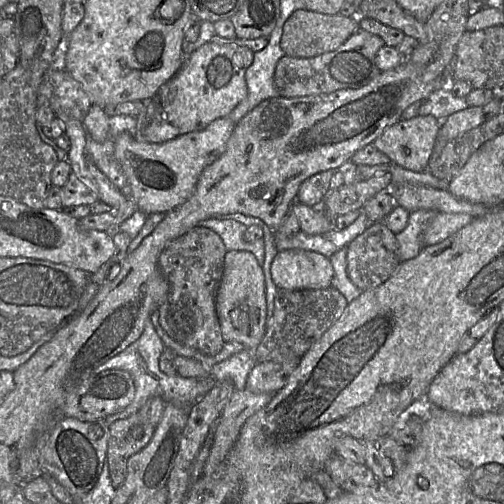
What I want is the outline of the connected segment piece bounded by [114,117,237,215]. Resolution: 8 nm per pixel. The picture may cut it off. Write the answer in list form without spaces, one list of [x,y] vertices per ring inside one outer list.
[[[228,117],[218,118],[202,130],[190,132],[163,143],[139,142],[135,136],[122,132],[114,140],[114,155],[126,178],[126,186],[121,190],[122,193],[126,197],[131,197],[137,208],[146,215],[167,213],[183,204],[193,194],[204,168],[224,153],[236,124]]]

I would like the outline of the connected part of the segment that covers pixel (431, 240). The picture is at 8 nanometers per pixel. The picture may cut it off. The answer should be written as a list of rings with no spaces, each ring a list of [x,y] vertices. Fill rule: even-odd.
[[[438,212],[423,233],[424,247],[442,242],[471,223],[473,219],[472,216],[465,213]]]

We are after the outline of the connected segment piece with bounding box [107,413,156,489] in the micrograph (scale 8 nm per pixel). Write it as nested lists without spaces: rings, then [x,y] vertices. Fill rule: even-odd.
[[[138,413],[117,420],[110,425],[107,461],[115,489],[121,486],[127,477],[129,458],[148,445],[155,430],[156,426],[143,421]]]

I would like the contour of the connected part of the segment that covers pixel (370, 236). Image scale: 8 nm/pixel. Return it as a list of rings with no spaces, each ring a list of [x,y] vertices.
[[[384,222],[370,224],[347,246],[347,274],[352,283],[362,291],[384,283],[398,268],[400,262],[396,234]]]

